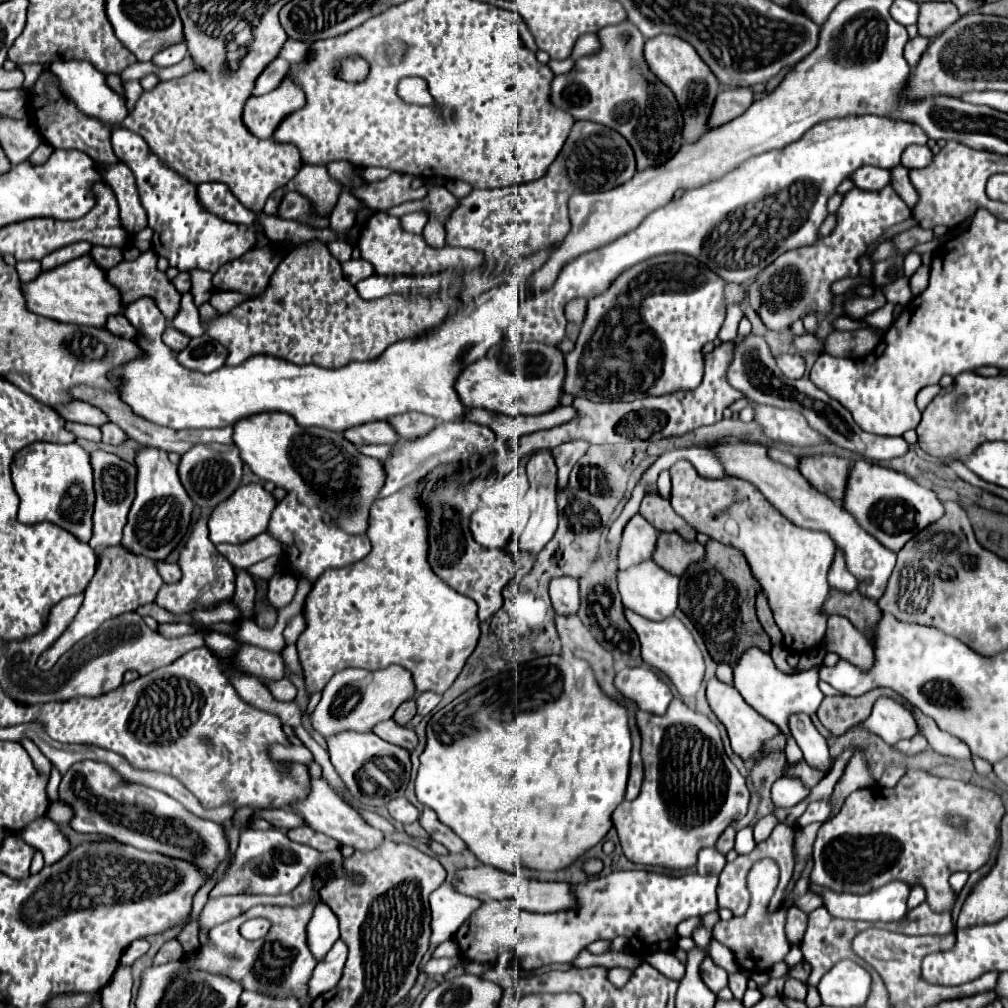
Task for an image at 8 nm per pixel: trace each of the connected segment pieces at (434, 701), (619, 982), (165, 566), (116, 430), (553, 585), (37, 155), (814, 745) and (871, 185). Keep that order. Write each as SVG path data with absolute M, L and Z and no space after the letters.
M422 692L422 694L416 698L418 714L422 714L422 716L430 714L430 712L438 706L438 702L440 702L440 700L442 700L442 696L440 696L440 694L436 694L436 692Z
M612 968L608 970L608 980L614 984L614 986L624 986L628 982L632 971L624 968Z
M156 562L160 576L164 578L164 582L178 582L180 580L180 568L178 564L170 564L170 562Z
M108 422L102 426L102 442L104 444L122 444L126 442L128 436L124 434L124 430L120 430L120 426Z
M558 578L550 582L550 598L560 616L574 616L580 608L578 582L574 578Z
M42 142L38 148L36 148L36 152L30 156L30 162L36 166L36 164L44 164L46 160L48 160L48 156L50 156L50 148L48 148L48 144L46 142Z
M804 714L790 718L790 734L794 736L796 744L804 752L804 760L822 774L832 770L832 758L828 752L826 738L814 728L812 720Z
M874 166L858 168L850 178L862 190L882 190L882 188L890 186L890 182L892 182L890 170L880 170L880 168L874 168Z

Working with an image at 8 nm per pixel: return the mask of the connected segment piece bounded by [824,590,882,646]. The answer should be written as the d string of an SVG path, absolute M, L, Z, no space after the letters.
M830 590L830 598L824 604L824 612L846 616L874 646L876 626L882 618L882 612L880 612L880 608L874 600L860 596L856 590L850 592L850 594Z

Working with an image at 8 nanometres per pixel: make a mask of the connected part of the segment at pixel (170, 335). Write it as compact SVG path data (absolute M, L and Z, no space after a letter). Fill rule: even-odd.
M168 326L168 328L164 330L162 340L164 340L164 344L166 344L168 348L172 348L174 352L180 352L180 350L190 342L190 338L188 338L186 334L178 332L178 330L176 330L176 328L172 328L172 326Z

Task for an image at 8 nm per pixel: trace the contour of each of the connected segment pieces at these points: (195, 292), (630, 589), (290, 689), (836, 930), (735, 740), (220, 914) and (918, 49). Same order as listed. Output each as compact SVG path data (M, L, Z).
M190 270L192 276L192 296L194 296L194 304L202 306L210 300L212 296L212 274L208 274L206 270Z
M652 560L632 566L630 570L618 572L618 584L620 584L620 594L622 594L624 606L648 620L670 618L670 616L674 616L674 610L678 608L680 578L668 574L664 568L656 566L656 562L652 562Z
M280 680L280 682L272 682L270 692L276 700L282 702L292 702L296 698L296 686L290 680Z
M824 906L820 908L820 912L812 912L810 914L810 920L808 920L808 932L804 934L804 942L800 944L802 948L802 954L804 954L804 960L812 964L812 972L810 972L810 978L806 980L806 986L818 986L820 978L842 958L850 958L854 962L860 962L862 966L866 964L860 956L856 956L856 952L852 950L852 938L866 930L868 924L866 922L856 922L856 920L838 920L834 918Z
M712 678L708 682L708 688L706 688L706 696L708 696L708 704L710 708L714 710L714 714L718 716L718 720L726 726L728 730L728 736L730 736L730 744L732 744L732 750L744 760L748 756L758 756L760 750L762 750L762 744L776 736L780 730L776 724L768 722L766 718L760 718L760 714L756 714L756 710L752 710L744 698L740 698L740 694L736 694L736 688L734 686L728 686L728 684L722 684L718 678Z
M218 896L208 898L202 912L198 914L198 924L202 930L212 930L218 924L224 924L256 904L276 904L276 896Z
M916 36L916 38L912 38L912 40L906 44L904 54L906 54L906 62L910 64L912 70L914 70L916 64L920 62L922 54L926 52L926 48L928 48L928 44L926 44L926 38L922 38L922 36Z

